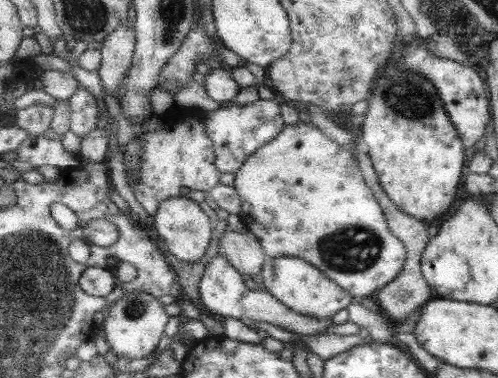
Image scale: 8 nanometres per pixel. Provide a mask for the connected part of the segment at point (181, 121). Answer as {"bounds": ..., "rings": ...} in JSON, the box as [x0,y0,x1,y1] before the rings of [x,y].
{"bounds":[125,107,222,216],"rings":[[[172,107],[166,115],[160,115],[164,125],[160,130],[145,134],[141,164],[128,166],[125,171],[136,200],[152,216],[159,211],[164,200],[179,196],[182,188],[210,192],[214,186],[220,184],[222,178],[222,171],[215,165],[213,140],[206,133],[203,117],[206,111],[197,108],[190,111],[184,109],[184,113],[178,115],[173,113],[175,111],[180,112],[180,108]]]}

